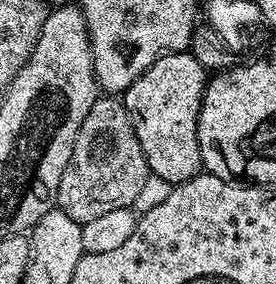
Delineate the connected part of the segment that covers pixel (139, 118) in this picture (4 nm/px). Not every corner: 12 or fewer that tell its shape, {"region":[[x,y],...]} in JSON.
{"region":[[162,54],[121,95],[148,171],[200,173],[208,71]]}

